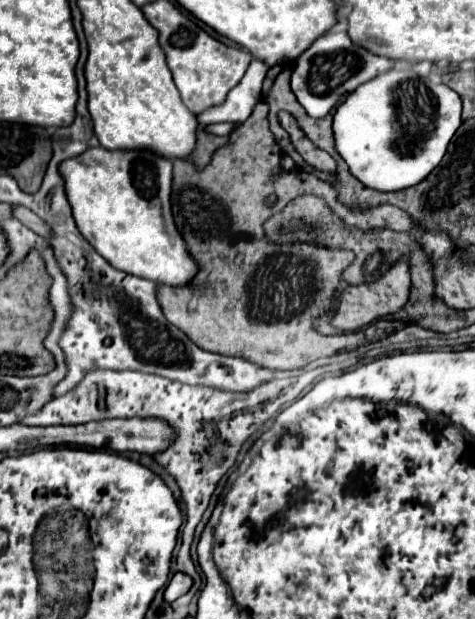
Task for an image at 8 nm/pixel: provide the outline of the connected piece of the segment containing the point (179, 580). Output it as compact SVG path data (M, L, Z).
M174 573L172 581L168 583L168 587L164 589L164 601L166 603L174 603L180 595L184 595L192 585L192 579L188 579L188 575L180 575L180 573Z

